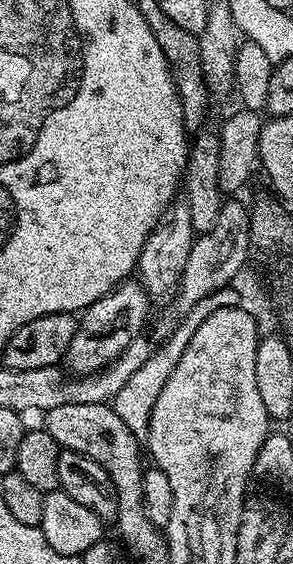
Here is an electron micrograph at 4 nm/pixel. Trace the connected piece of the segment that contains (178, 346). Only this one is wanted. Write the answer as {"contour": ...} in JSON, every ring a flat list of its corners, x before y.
{"contour":[[231,287,212,293,204,300,200,300,183,318,181,322,169,336,168,340,160,347,158,346,148,360,128,378,128,382,124,384,122,389,117,392,111,400,110,405,115,414,137,438,145,437,148,433,149,416,152,415,154,404,162,387,170,378,170,374,177,367,178,360,181,359,182,352,186,350,186,344,190,342,192,336,198,330,198,325,216,312,220,308,232,307,239,305,239,294]]}

